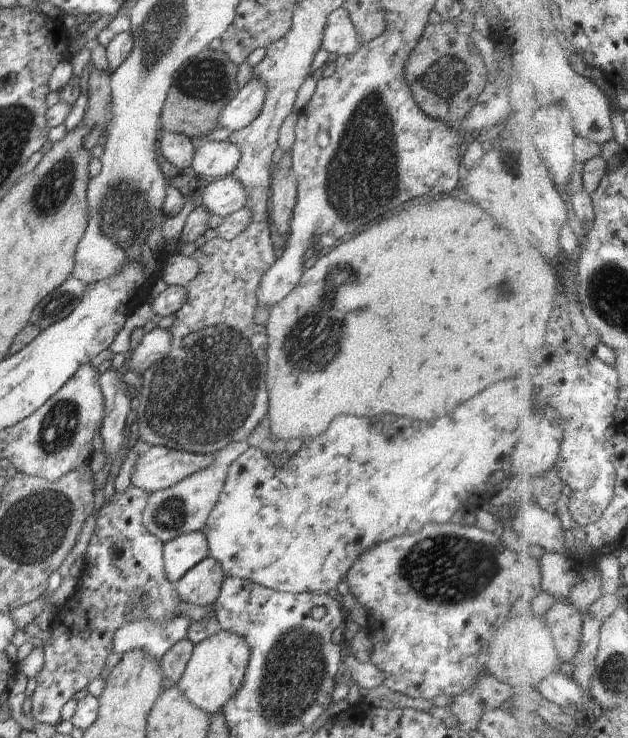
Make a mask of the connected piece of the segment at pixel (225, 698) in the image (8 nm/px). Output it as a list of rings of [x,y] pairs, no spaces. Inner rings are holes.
[[[219,630],[193,646],[190,660],[176,687],[195,707],[206,714],[216,713],[240,690],[249,658],[250,649],[244,638]]]

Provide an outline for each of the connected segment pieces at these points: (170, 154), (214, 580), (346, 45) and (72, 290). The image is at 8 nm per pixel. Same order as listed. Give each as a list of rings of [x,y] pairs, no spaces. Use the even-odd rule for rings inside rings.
[[[161,131],[159,142],[164,158],[174,164],[178,170],[191,166],[195,149],[188,136],[182,133]]]
[[[215,558],[202,559],[174,583],[176,594],[182,601],[208,607],[217,601],[225,577]]]
[[[343,6],[331,12],[324,27],[321,49],[342,56],[354,54],[360,46],[349,12]]]
[[[68,277],[56,290],[38,302],[36,310],[30,315],[29,324],[38,325],[44,330],[66,318],[78,304],[86,287],[78,279]]]

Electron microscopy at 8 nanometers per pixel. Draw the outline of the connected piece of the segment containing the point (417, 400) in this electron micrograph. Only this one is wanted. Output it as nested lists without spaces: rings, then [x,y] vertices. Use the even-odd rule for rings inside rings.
[[[438,198],[438,200],[430,200],[430,202],[422,202],[422,204],[416,204],[412,206],[410,210],[402,210],[400,214],[394,214],[392,218],[388,218],[386,215],[386,220],[378,220],[373,224],[369,225],[370,228],[362,234],[357,234],[345,243],[340,244],[340,246],[332,247],[329,250],[323,252],[315,264],[310,268],[303,271],[300,277],[299,283],[290,291],[290,294],[286,295],[280,302],[274,303],[269,309],[268,324],[265,326],[267,328],[267,342],[266,345],[266,358],[268,359],[268,371],[267,371],[267,389],[269,394],[268,410],[265,414],[270,421],[270,428],[272,431],[271,440],[284,440],[288,442],[291,438],[300,438],[304,440],[305,438],[314,438],[314,434],[320,434],[322,431],[327,429],[330,421],[335,418],[335,416],[342,414],[358,414],[358,416],[380,416],[380,414],[396,414],[396,416],[406,416],[406,418],[412,418],[412,420],[434,420],[434,416],[442,416],[446,412],[450,412],[452,408],[456,408],[458,404],[466,402],[468,398],[472,398],[474,394],[480,394],[484,388],[492,386],[494,382],[500,382],[500,380],[508,380],[508,378],[514,378],[516,374],[519,374],[518,370],[524,372],[524,368],[535,368],[534,362],[536,362],[536,356],[540,350],[547,343],[547,338],[549,337],[548,328],[551,325],[551,319],[553,316],[554,309],[556,308],[557,296],[562,290],[559,282],[559,269],[555,266],[554,262],[546,262],[544,256],[540,254],[540,250],[536,246],[524,246],[524,244],[516,244],[508,238],[508,232],[502,230],[502,226],[498,226],[498,222],[494,222],[494,218],[490,218],[484,210],[480,210],[476,204],[470,204],[470,202],[462,202],[458,198]]]

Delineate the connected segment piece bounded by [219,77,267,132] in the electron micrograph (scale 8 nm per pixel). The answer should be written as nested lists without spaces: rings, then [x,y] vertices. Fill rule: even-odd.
[[[252,77],[220,113],[219,124],[232,132],[243,129],[258,118],[265,101],[266,84]]]

